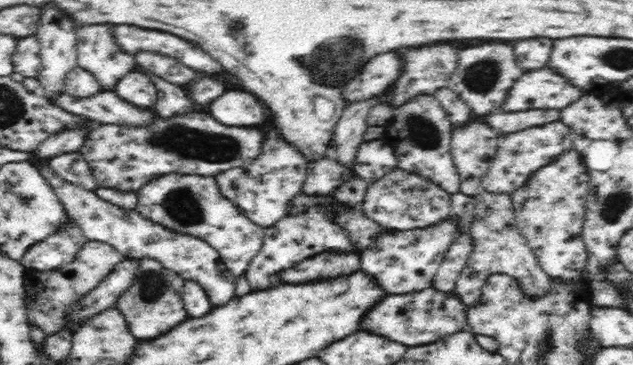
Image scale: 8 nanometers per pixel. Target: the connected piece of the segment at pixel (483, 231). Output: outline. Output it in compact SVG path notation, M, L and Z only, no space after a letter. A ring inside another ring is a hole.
M484 192L475 197L476 206L472 211L472 222L468 232L472 237L473 251L466 266L456 280L454 292L461 301L471 307L481 297L482 287L490 274L507 274L518 281L524 295L538 298L550 292L553 278L542 270L534 251L526 243L516 226L513 202L509 194Z

